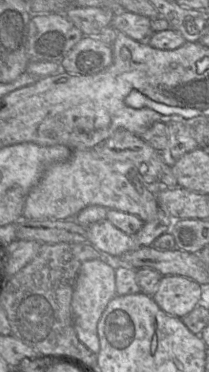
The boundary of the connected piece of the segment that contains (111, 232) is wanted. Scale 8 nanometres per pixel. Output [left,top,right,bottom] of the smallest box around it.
[87,219,140,258]

